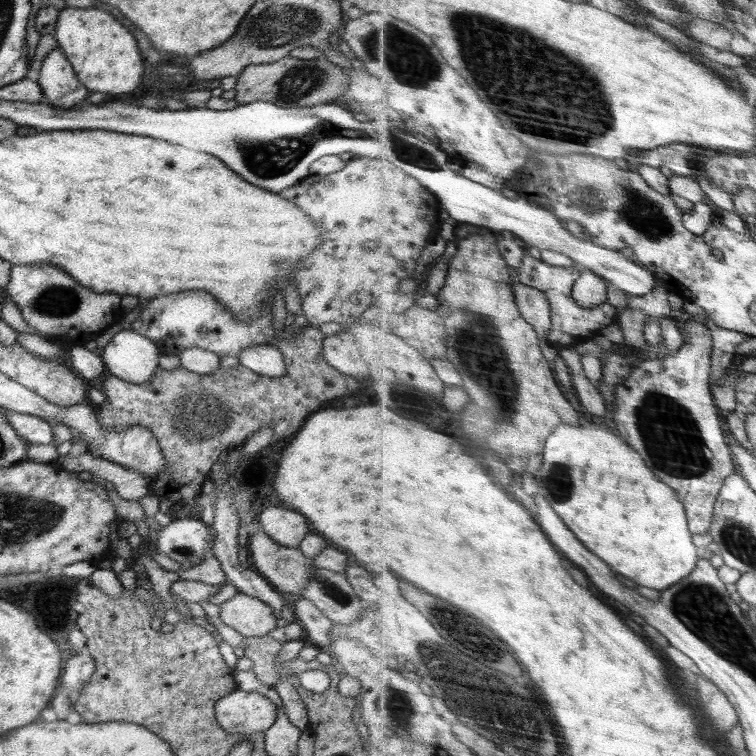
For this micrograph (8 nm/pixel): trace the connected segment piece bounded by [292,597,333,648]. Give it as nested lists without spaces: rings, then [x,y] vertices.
[[[304,597],[292,605],[297,622],[305,630],[305,640],[315,646],[329,647],[329,632],[333,622],[324,616],[320,609]]]

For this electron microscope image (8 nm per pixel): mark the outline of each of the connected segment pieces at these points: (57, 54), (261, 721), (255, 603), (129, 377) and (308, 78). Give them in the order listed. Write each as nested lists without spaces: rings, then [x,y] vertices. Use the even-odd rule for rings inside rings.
[[[52,50],[42,61],[37,83],[42,87],[46,103],[52,107],[74,110],[88,98],[88,88],[84,88],[70,62],[60,50]]]
[[[239,689],[216,701],[215,717],[228,734],[263,732],[278,718],[277,706],[268,697]]]
[[[238,592],[220,605],[220,620],[245,637],[267,636],[277,627],[273,608],[248,594]]]
[[[122,329],[99,350],[108,372],[134,384],[148,382],[159,367],[161,352],[147,336]]]
[[[290,56],[270,64],[255,64],[244,67],[237,76],[235,99],[240,105],[264,101],[282,108],[298,108],[330,103],[349,92],[349,76],[344,69],[324,57],[314,60],[300,60]]]

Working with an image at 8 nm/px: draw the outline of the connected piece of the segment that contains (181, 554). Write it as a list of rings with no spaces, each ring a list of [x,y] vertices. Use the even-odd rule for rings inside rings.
[[[173,518],[167,526],[158,528],[158,540],[153,547],[183,567],[199,565],[210,544],[210,531],[211,527],[200,518]]]

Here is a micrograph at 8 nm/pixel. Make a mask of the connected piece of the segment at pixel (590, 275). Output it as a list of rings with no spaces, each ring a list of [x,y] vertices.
[[[588,269],[578,279],[573,295],[584,307],[599,307],[609,302],[610,285],[607,279]]]

